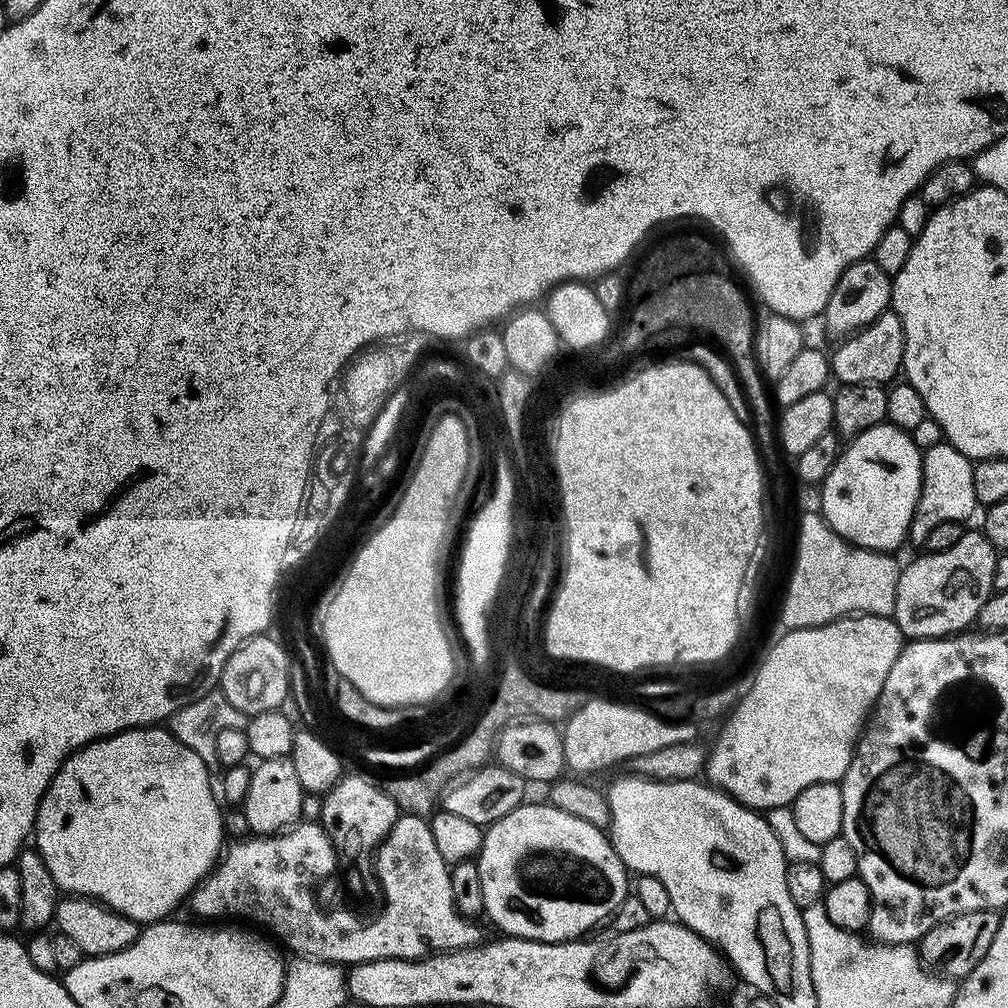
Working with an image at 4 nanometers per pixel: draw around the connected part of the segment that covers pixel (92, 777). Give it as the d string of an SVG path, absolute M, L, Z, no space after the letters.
M145 726L143 728L127 728L125 732L115 732L112 736L104 736L100 740L90 742L85 748L79 748L60 764L60 769L54 774L50 786L40 799L36 811L36 827L34 829L34 848L40 853L50 875L54 878L59 891L74 896L87 896L90 900L97 900L113 912L122 914L126 918L135 920L141 926L159 922L171 917L172 912L180 903L191 897L194 889L200 885L201 880L216 866L225 847L224 820L220 817L220 808L216 805L217 793L214 791L213 777L206 770L202 758L194 754L178 738L174 738L171 731L160 726Z

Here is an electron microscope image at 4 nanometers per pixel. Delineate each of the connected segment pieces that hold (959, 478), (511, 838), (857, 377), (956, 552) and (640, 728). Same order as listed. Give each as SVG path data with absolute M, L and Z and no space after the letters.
M939 443L925 447L922 452L922 486L907 535L907 539L913 540L917 546L923 545L926 534L930 534L938 522L967 521L967 516L978 508L974 494L973 461L953 444Z
M525 802L510 814L506 814L506 818L487 825L484 841L478 853L478 863L482 874L482 898L484 899L486 916L489 916L501 928L501 933L509 936L521 936L523 940L563 942L583 937L585 934L591 933L588 931L599 920L607 921L611 917L612 911L622 902L622 898L629 895L630 892L630 873L618 858L618 854L612 849L611 839L601 829L590 826L590 822L582 822L582 818L574 818L571 814L553 808L547 802L541 802L541 804Z
M883 312L873 324L868 324L859 332L841 339L837 344L840 345L830 352L830 365L831 375L835 379L837 376L844 383L841 385L887 385L901 375L904 366L904 327L896 312Z
M966 530L949 550L925 553L907 567L901 569L895 590L895 610L893 620L905 639L941 639L963 631L971 621L979 617L979 612L993 592L994 562L997 549L983 534L983 531Z
M592 700L589 702L589 704L588 701L581 703L581 706L578 709L578 711L572 713L572 715L568 717L566 723L563 725L562 728L562 735L564 737L564 762L569 769L573 768L573 770L576 771L573 773L588 774L584 772L600 772L603 770L603 768L612 768L615 766L615 764L622 763L623 760L624 763L630 762L636 756L641 756L642 754L650 754L654 750L662 750L662 746L670 746L671 744L679 744L681 742L689 741L690 730L686 730L686 728L675 729L675 728L665 727L662 724L656 723L655 718L650 716L644 716L645 712L647 711L646 709L639 706L633 706L632 704L631 706L628 704L615 704L615 702L612 700Z

